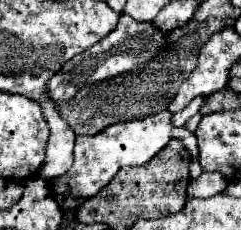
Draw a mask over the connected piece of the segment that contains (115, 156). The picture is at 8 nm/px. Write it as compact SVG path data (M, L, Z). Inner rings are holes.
M160 111L160 113L154 113L144 119L114 123L114 125L106 127L104 131L90 135L90 137L80 135L76 139L76 147L74 147L74 165L70 167L70 171L66 175L62 175L54 181L52 195L58 201L58 205L64 207L64 211L66 211L74 205L74 201L78 197L88 199L88 197L96 195L102 187L106 187L106 183L110 183L110 179L118 173L118 169L122 169L126 165L134 165L134 163L148 163L154 155L158 155L158 151L162 151L162 147L166 147L174 139L182 141L192 157L198 157L198 143L196 143L194 133L188 131L186 127L174 127L172 115L168 111Z

